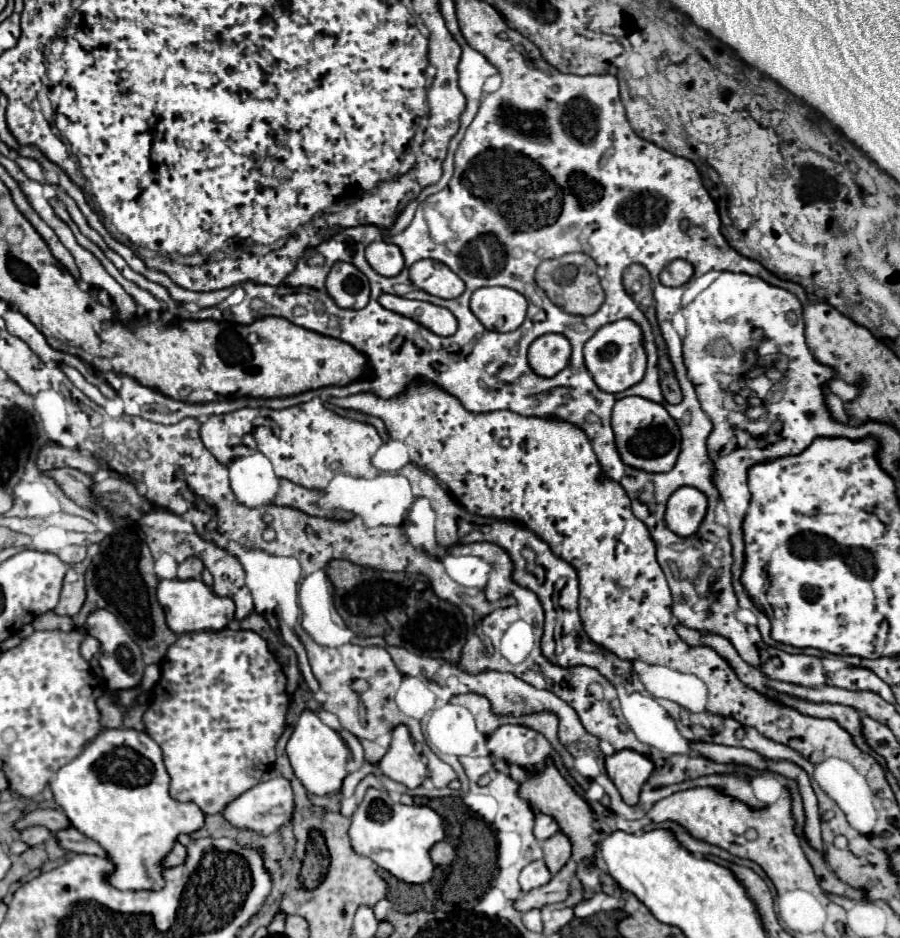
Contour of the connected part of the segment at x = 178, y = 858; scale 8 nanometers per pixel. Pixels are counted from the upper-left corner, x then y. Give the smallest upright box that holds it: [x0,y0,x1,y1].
[161,844,187,866]

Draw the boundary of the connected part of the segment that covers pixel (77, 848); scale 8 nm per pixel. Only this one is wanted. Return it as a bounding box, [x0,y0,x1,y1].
[55,828,107,856]

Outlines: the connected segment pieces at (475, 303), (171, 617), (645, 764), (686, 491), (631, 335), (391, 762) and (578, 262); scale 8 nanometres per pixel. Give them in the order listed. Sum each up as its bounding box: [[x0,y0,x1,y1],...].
[[471,286,527,332],[157,580,235,634],[605,750,655,806],[665,486,707,536],[585,318,647,392],[359,726,429,788],[535,254,605,316]]

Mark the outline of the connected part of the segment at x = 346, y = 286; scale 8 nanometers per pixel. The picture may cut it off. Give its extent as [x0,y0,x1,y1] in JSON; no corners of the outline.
[327,262,369,308]

